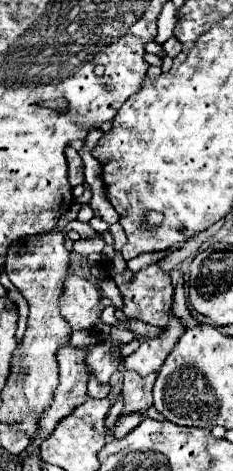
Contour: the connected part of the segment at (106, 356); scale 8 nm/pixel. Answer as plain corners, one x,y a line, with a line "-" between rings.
111,341
99,343
99,345
91,347
91,349
87,351
87,357
85,357
87,369
91,371
91,375
95,375
95,379
97,379
99,383
109,383
109,377
113,375
113,371
115,371
117,365
119,365
121,355
113,357
113,355
111,355
111,347
113,347

